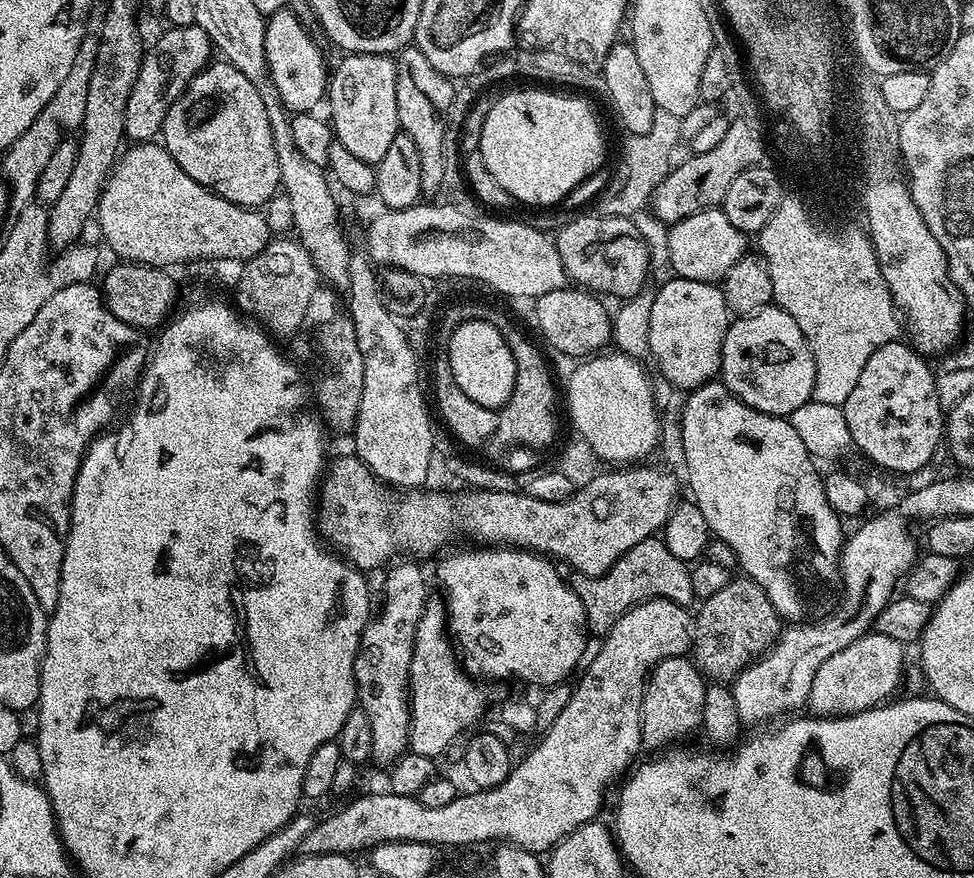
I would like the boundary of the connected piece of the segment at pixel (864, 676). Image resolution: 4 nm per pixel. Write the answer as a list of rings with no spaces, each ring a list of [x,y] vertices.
[[[875,630],[850,642],[850,646],[818,667],[808,695],[807,711],[812,711],[809,713],[817,717],[852,716],[885,703],[900,684],[900,675],[904,672],[904,652],[905,645]]]

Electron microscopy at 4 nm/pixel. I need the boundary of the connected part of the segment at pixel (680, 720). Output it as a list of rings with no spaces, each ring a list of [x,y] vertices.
[[[665,656],[648,674],[640,715],[640,742],[645,749],[664,750],[702,725],[705,677],[688,656]]]

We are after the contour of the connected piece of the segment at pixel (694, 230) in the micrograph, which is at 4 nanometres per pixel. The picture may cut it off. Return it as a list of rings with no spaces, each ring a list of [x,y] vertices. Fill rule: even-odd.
[[[707,208],[690,214],[678,223],[671,225],[668,231],[668,260],[677,277],[682,280],[706,282],[719,285],[726,270],[738,262],[744,253],[749,251],[749,237],[720,208]]]

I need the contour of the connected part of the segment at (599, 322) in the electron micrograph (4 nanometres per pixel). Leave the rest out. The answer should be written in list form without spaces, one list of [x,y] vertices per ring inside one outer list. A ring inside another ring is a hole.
[[[576,286],[550,290],[550,294],[535,297],[536,324],[540,327],[545,342],[554,351],[561,352],[564,356],[587,358],[599,353],[612,340],[612,320],[610,312],[604,309],[603,302],[605,303],[599,295]]]

